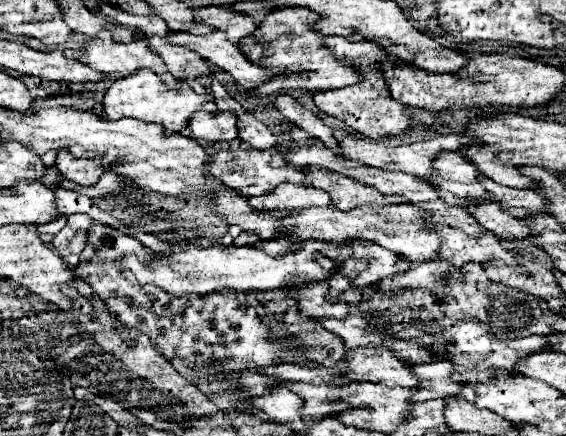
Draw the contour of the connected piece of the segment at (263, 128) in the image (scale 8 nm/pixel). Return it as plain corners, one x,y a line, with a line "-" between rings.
236,112
236,118
238,118
238,136
242,142
248,142
252,148
260,148
260,150
278,144
274,132
266,124
262,124
254,114

